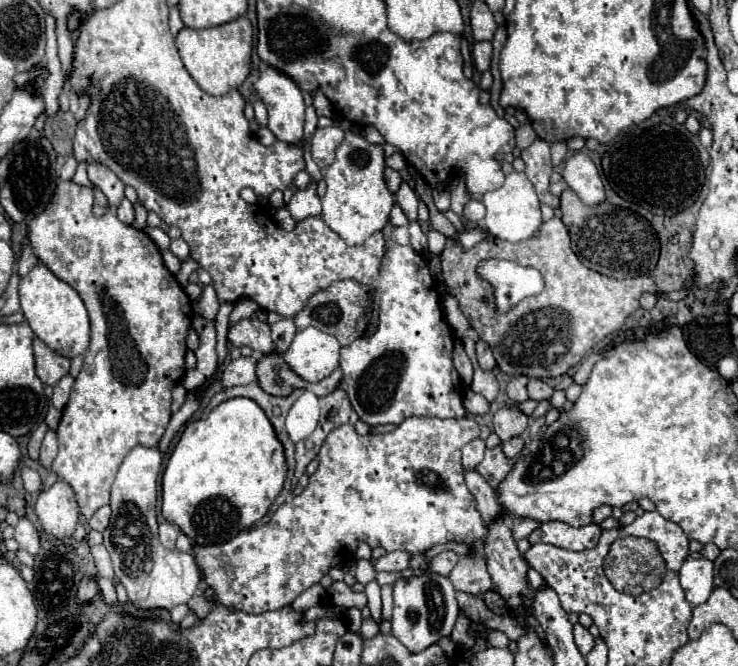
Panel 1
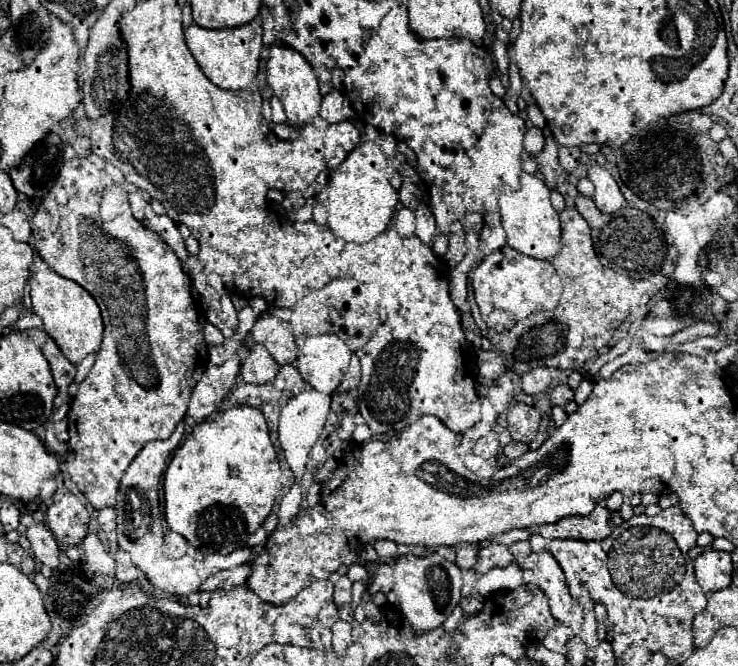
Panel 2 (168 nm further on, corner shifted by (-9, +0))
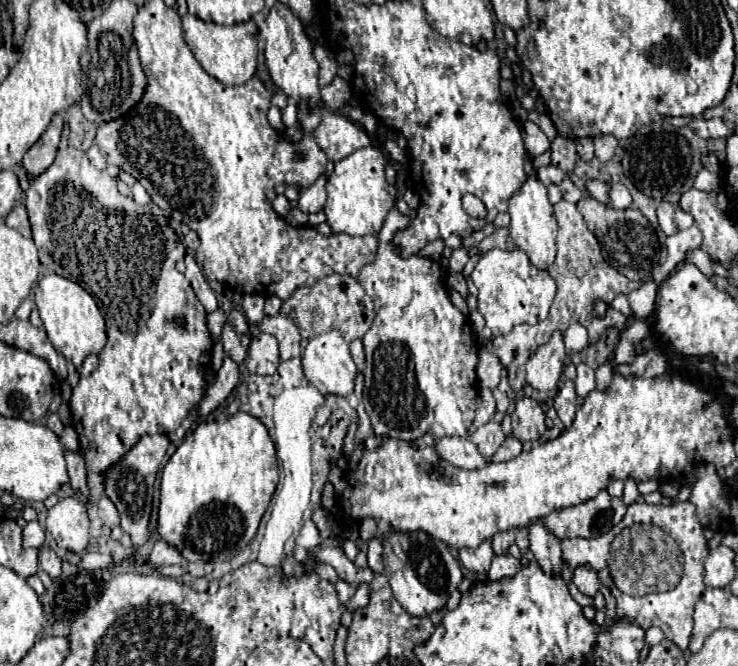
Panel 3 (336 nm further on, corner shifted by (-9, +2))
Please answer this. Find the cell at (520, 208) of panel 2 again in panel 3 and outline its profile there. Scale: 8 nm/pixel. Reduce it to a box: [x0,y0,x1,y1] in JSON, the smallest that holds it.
[509,170,557,270]

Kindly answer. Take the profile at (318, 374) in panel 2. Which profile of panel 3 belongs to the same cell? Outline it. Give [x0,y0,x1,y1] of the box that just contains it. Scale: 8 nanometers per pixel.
[303,330,355,396]

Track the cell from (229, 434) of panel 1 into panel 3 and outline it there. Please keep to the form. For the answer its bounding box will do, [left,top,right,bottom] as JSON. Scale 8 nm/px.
[159,412,279,562]

